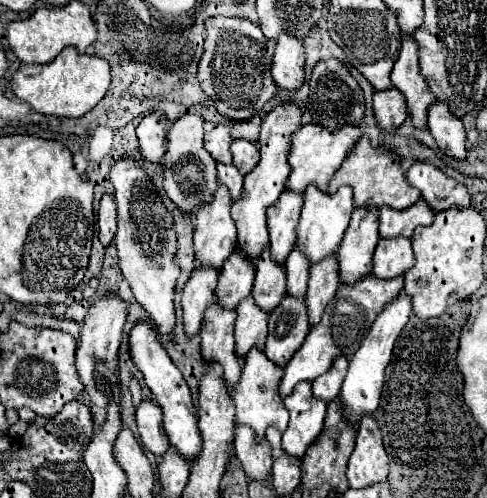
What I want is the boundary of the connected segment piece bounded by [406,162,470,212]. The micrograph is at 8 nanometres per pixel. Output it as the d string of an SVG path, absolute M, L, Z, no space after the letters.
M424 162L412 164L410 170L406 172L406 180L410 186L422 192L422 200L426 200L434 212L442 212L452 206L456 208L470 206L470 194L466 186L448 178L432 164L424 164Z

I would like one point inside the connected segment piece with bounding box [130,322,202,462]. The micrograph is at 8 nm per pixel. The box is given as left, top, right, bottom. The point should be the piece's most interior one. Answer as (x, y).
(170, 390)

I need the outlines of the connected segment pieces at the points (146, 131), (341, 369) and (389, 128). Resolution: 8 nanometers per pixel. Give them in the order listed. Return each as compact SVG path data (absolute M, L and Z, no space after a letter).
M148 114L136 128L136 136L138 136L138 148L140 148L140 156L144 162L152 162L152 164L160 164L164 158L164 150L166 150L166 134L170 130L170 122L160 114Z
M336 358L330 372L322 374L320 378L316 378L312 382L312 394L322 400L322 402L332 402L338 398L338 392L342 388L342 382L344 382L344 376L348 372L348 360L346 358Z
M392 88L390 92L376 92L374 94L374 116L382 132L396 132L408 116L402 94L396 88Z

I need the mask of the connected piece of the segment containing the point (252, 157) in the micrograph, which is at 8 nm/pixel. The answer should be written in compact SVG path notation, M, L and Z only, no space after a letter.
M234 140L230 150L232 150L232 156L234 156L234 166L240 170L242 176L246 176L260 160L258 146L248 142L248 140Z

